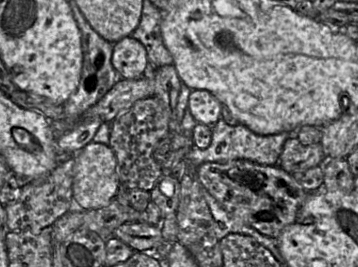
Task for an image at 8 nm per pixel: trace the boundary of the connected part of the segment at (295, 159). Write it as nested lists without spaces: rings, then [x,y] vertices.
[[[289,138],[282,147],[277,166],[292,174],[312,167],[322,167],[326,160],[320,143],[304,146],[297,138]]]

